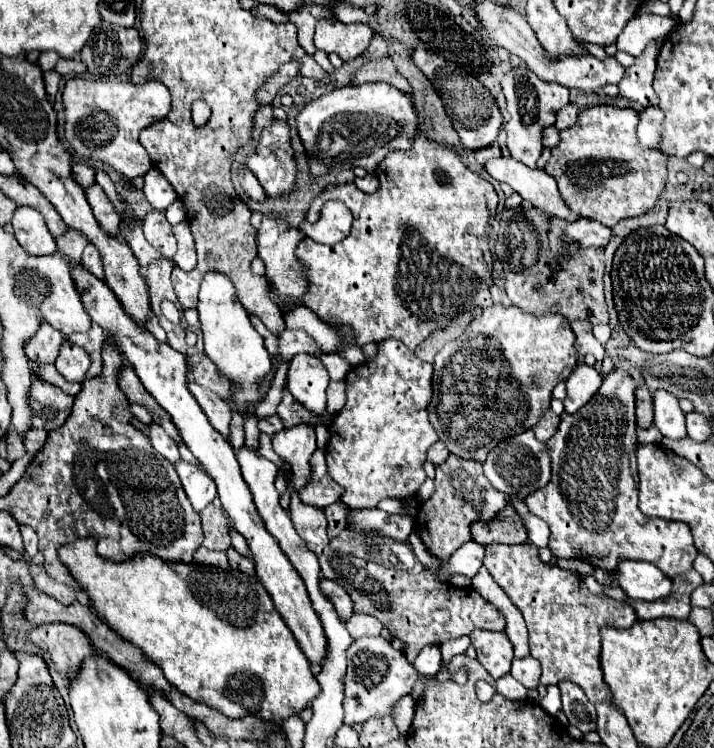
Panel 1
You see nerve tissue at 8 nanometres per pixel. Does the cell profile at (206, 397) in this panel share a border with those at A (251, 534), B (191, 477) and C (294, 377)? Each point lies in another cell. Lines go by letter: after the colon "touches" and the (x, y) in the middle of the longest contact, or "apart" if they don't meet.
A: touches (204, 411)
B: apart
C: apart

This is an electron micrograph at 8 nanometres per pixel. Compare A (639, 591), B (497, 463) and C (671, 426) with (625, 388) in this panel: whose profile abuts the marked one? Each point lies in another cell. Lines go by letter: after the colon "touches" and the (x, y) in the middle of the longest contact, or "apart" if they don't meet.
A: touches (646, 562)
B: touches (550, 473)
C: apart

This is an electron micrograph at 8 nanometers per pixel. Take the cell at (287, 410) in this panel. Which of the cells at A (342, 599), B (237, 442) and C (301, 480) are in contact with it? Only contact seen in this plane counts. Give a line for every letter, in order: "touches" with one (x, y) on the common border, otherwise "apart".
A: apart
B: apart
C: touches (300, 425)

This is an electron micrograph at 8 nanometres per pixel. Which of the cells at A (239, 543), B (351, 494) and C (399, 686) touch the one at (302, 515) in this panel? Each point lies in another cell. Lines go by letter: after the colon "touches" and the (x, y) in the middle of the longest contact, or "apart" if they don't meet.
A: apart
B: apart
C: touches (406, 657)

